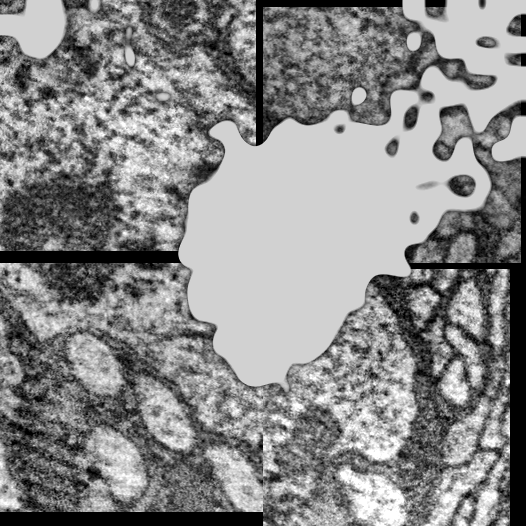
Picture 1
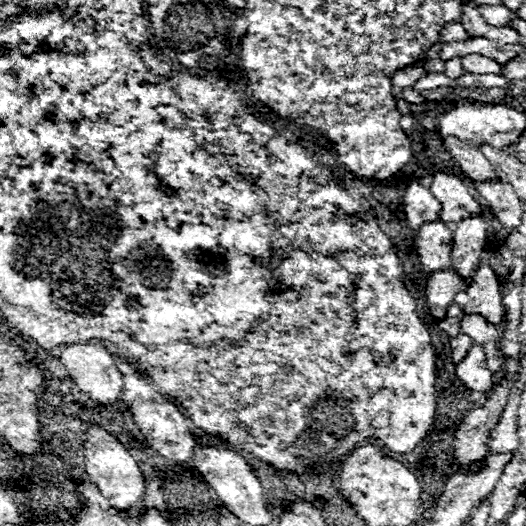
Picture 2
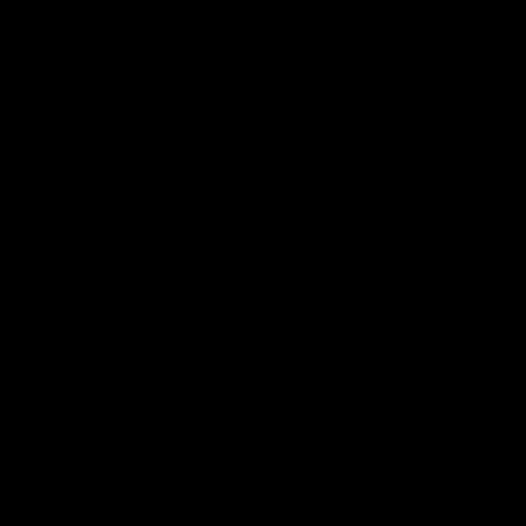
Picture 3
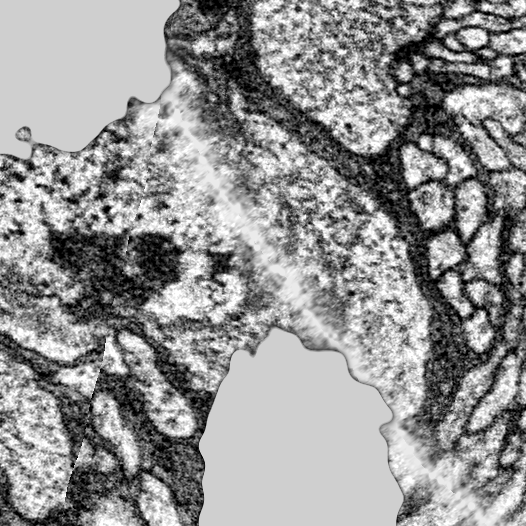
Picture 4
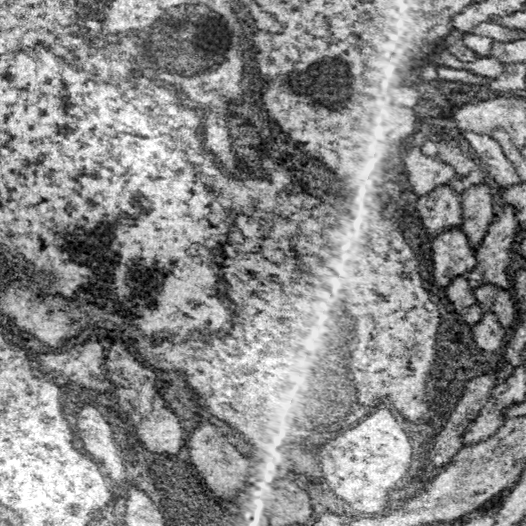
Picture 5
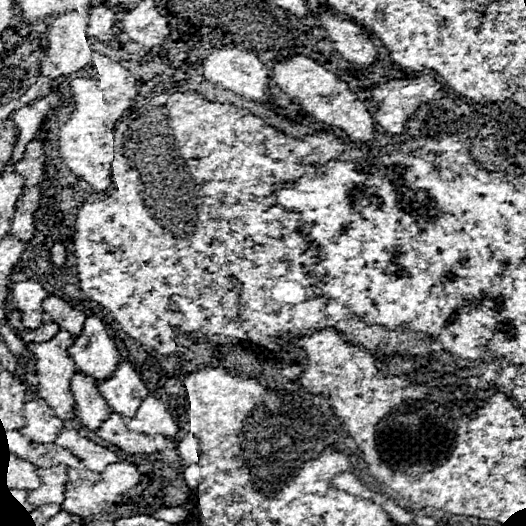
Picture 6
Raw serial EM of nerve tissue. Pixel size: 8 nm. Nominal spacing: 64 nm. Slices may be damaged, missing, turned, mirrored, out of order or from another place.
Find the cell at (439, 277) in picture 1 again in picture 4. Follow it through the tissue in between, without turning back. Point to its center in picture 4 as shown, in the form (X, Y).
(471, 203)

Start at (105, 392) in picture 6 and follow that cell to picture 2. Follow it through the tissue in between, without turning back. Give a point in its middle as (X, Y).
(433, 241)

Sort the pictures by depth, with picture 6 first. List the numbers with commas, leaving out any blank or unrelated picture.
6, 5, 4, 2, 1

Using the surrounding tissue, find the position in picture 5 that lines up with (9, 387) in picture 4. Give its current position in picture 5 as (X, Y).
(4, 376)

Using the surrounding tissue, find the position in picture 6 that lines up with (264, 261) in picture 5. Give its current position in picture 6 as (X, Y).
(262, 263)

